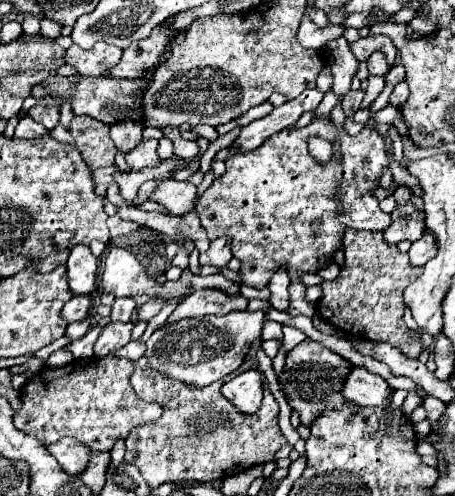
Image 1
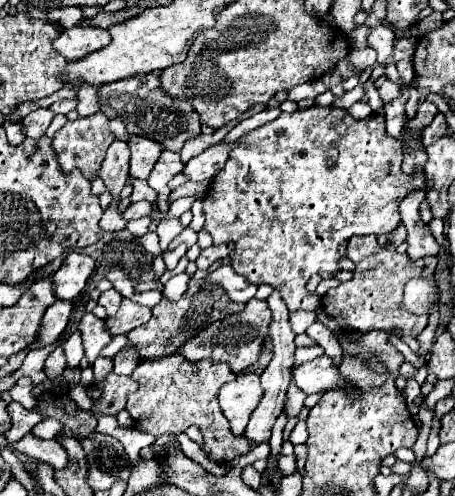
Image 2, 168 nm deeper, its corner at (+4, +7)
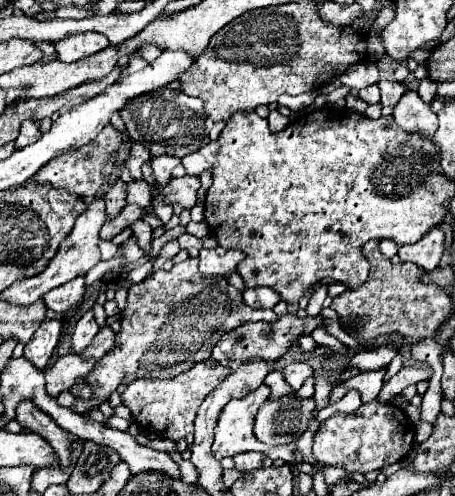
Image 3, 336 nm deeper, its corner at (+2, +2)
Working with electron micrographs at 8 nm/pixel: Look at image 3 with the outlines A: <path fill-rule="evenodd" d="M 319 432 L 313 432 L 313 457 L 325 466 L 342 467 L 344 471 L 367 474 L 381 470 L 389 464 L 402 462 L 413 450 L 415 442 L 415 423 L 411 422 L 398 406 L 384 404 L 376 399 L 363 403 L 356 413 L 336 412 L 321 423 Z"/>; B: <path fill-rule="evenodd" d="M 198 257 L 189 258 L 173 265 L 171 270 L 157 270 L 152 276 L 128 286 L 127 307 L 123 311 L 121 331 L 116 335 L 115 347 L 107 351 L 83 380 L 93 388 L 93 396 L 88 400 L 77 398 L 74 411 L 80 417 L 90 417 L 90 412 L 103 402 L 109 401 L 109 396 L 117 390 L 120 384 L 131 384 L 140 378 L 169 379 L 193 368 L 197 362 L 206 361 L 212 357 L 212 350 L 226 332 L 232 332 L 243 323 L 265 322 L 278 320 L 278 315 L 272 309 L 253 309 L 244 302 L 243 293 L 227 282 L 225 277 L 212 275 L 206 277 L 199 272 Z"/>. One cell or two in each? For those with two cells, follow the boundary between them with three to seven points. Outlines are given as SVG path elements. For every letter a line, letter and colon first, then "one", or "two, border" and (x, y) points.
A: one
B: one

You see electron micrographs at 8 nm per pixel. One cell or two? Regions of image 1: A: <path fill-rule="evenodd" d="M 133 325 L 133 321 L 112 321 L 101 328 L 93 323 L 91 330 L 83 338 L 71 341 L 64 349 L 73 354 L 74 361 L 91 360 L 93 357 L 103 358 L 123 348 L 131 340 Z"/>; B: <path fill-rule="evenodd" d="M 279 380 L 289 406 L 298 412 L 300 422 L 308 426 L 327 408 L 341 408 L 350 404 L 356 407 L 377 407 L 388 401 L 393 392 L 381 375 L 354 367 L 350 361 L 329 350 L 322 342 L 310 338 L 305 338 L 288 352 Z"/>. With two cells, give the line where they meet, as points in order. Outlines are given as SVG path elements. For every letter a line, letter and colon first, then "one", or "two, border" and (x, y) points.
A: two, border (102, 328), (93, 344), (94, 356)
B: two, border (354, 367), (343, 378), (343, 383), (340, 387), (340, 394), (350, 403)

